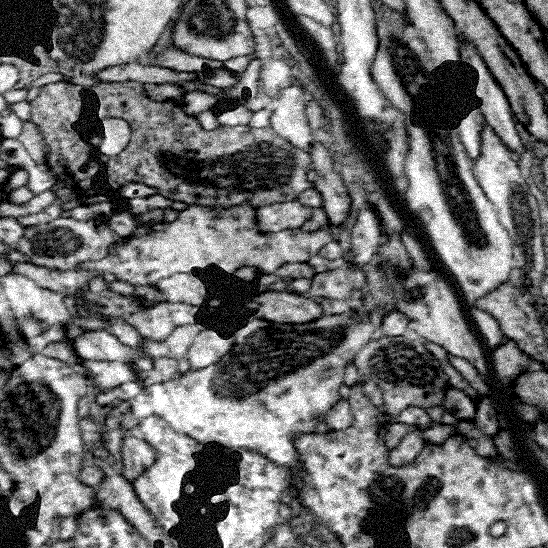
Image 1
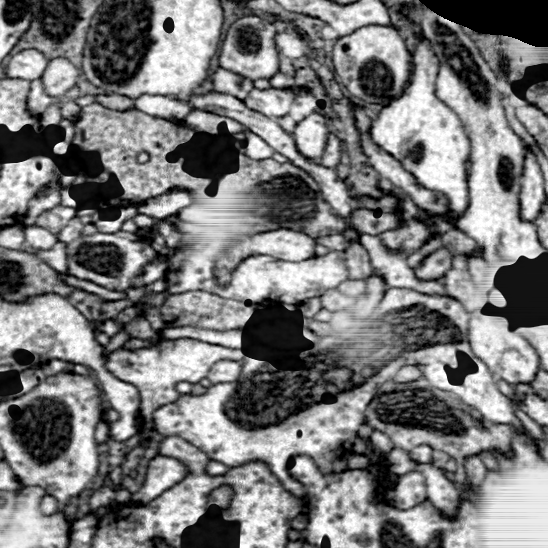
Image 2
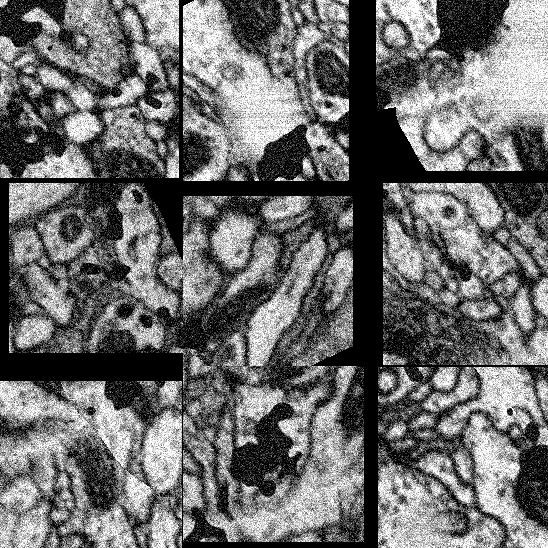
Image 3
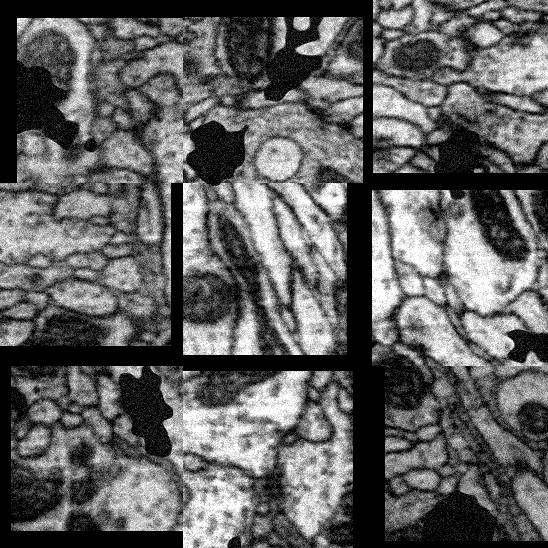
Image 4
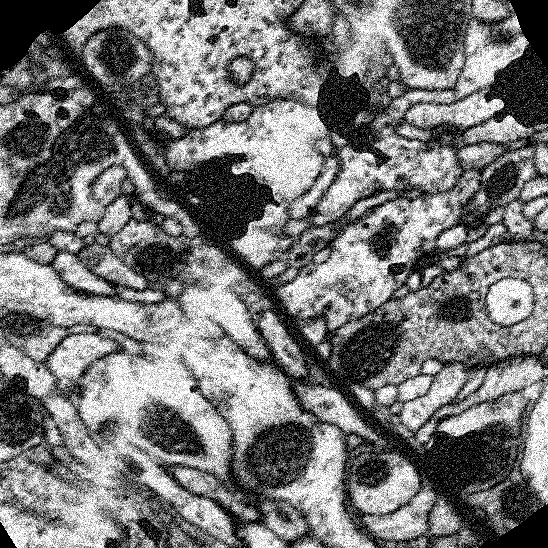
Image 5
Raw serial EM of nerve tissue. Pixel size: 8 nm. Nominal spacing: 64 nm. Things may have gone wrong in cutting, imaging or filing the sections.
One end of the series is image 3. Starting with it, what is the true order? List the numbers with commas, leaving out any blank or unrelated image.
3, 2, 1, 4, 5

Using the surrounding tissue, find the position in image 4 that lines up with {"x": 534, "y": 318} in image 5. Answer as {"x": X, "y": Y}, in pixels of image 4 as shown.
{"x": 267, "y": 133}

